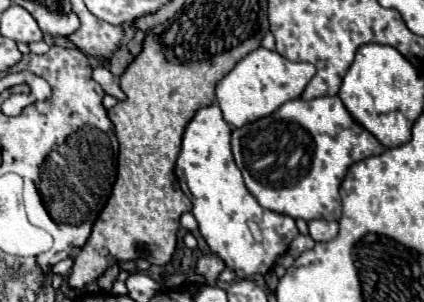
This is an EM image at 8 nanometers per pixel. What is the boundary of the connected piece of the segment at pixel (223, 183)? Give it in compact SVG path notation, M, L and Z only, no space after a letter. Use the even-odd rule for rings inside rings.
M218 103L198 109L188 123L176 169L180 169L184 175L186 189L192 201L192 215L196 217L200 233L206 239L210 251L216 253L226 263L226 267L234 269L240 279L270 271L274 261L298 235L298 227L290 215L264 209L246 189L242 173L236 167L230 149L230 125L224 121ZM248 221L256 221L260 225L264 235L262 243L256 243L252 239L252 233L246 225Z

